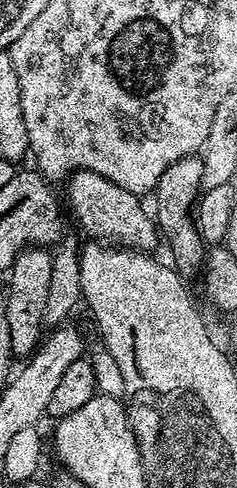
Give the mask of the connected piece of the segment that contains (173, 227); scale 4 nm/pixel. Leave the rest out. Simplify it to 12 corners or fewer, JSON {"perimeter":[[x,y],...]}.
{"perimeter":[[175,160],[155,187],[155,221],[182,276],[200,271],[207,243],[194,218],[203,160]]}

